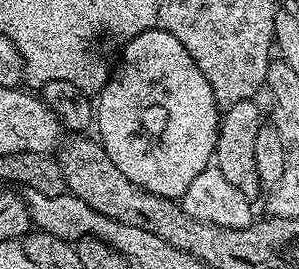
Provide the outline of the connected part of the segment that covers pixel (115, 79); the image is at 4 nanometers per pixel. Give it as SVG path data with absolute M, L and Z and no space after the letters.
M160 26L121 45L122 61L110 73L110 79L96 96L96 133L116 170L136 186L152 194L181 198L192 186L196 174L211 167L214 147L218 141L220 105L208 86L208 78L200 74L200 66L192 62L192 54L184 50L184 42L172 38Z

